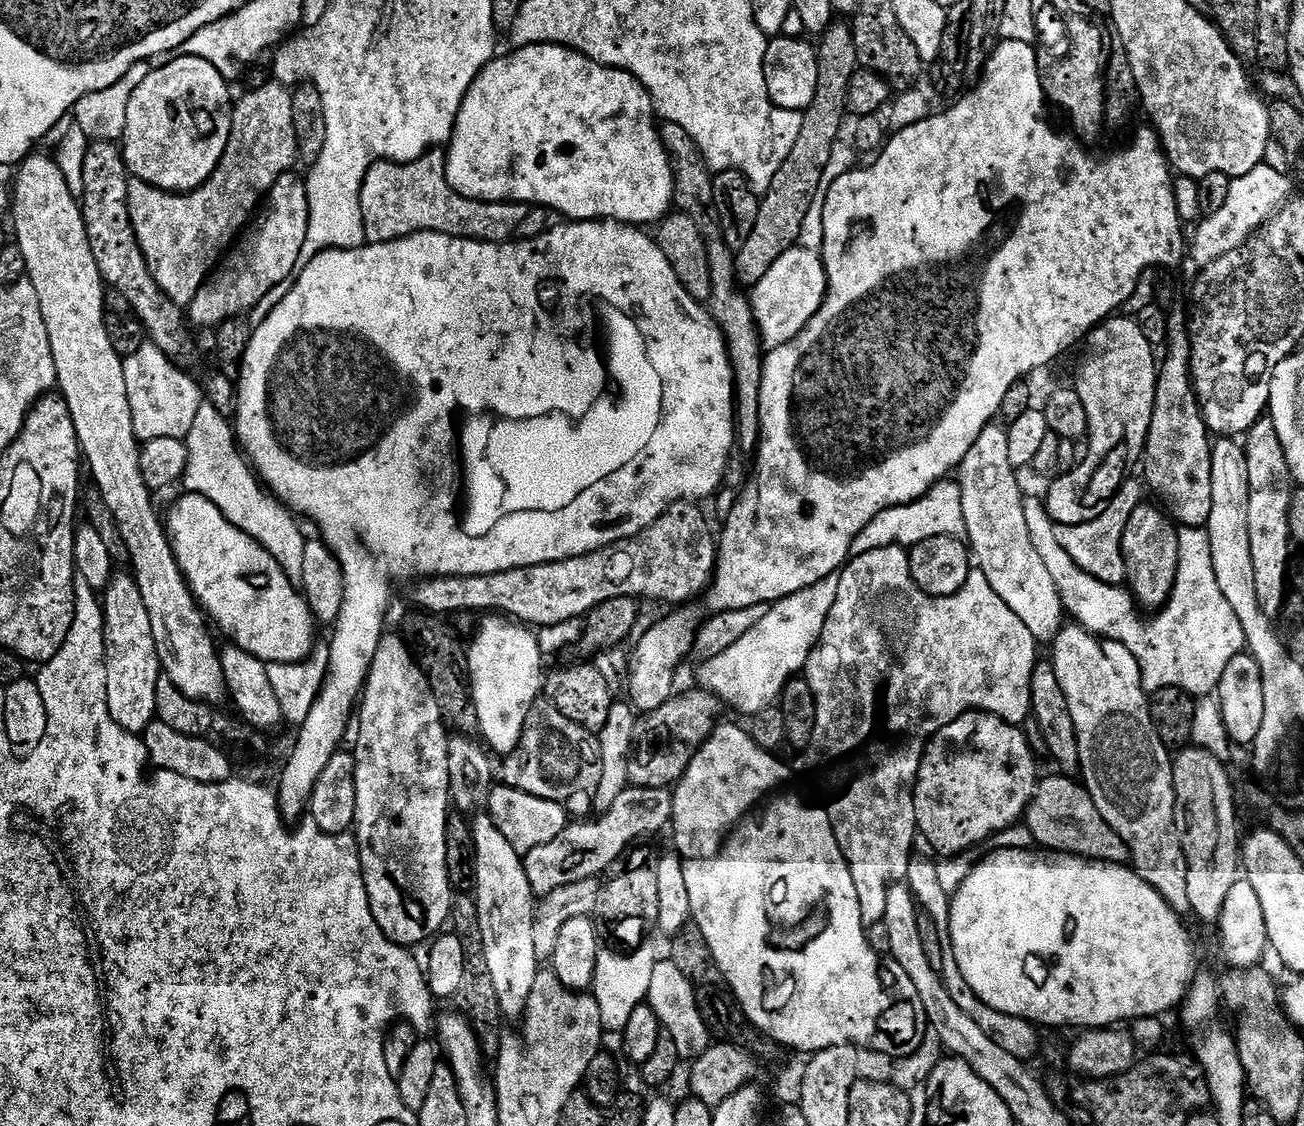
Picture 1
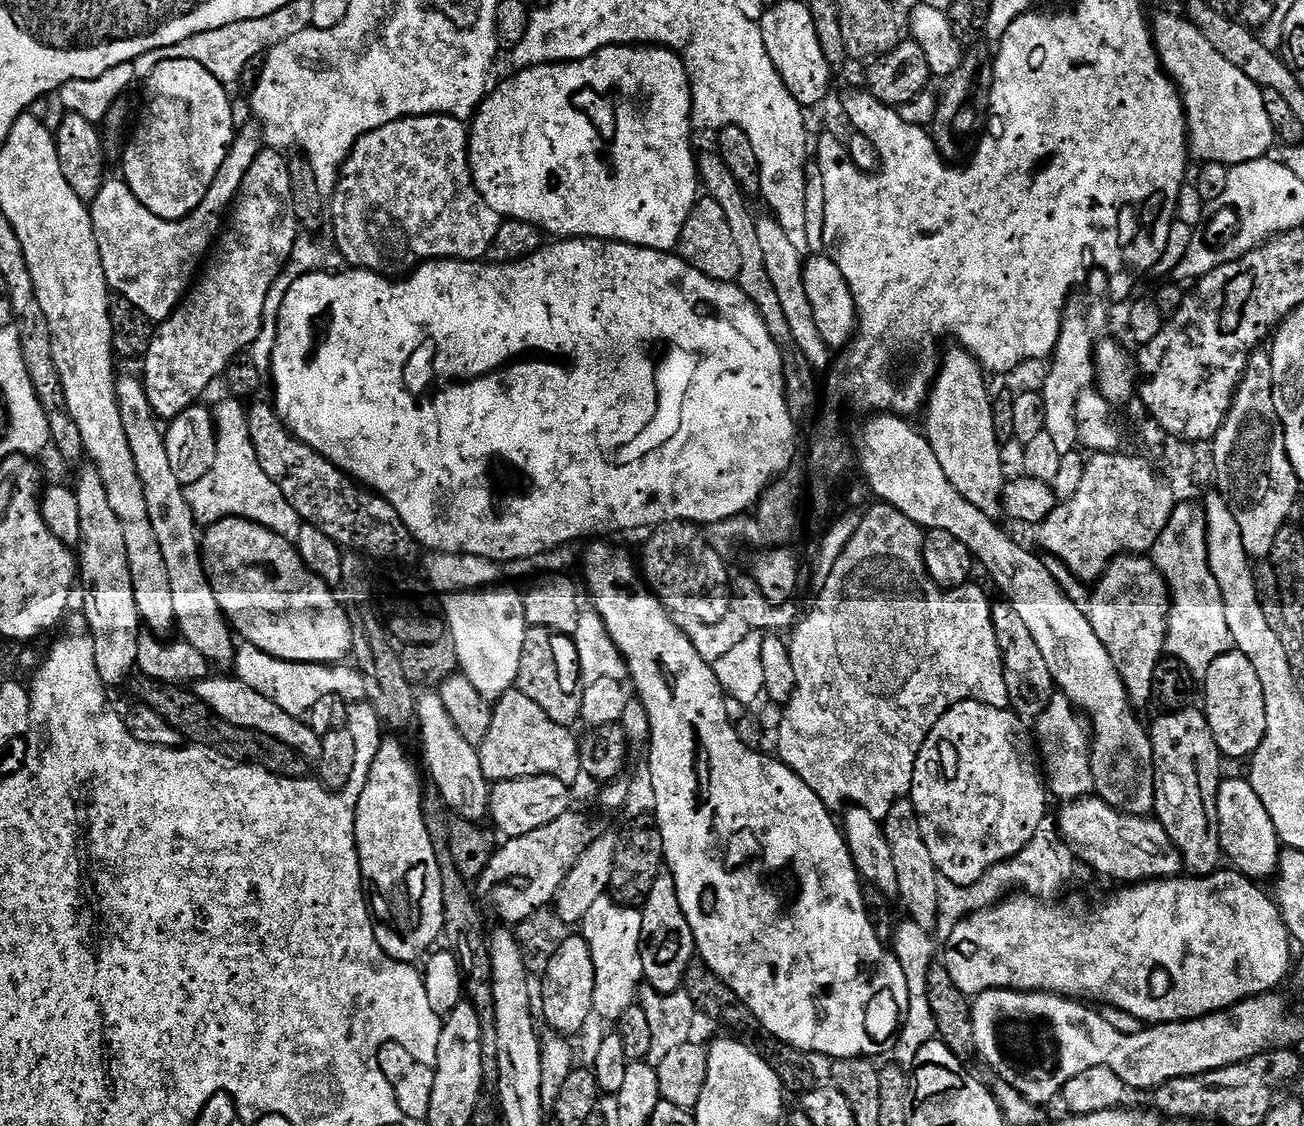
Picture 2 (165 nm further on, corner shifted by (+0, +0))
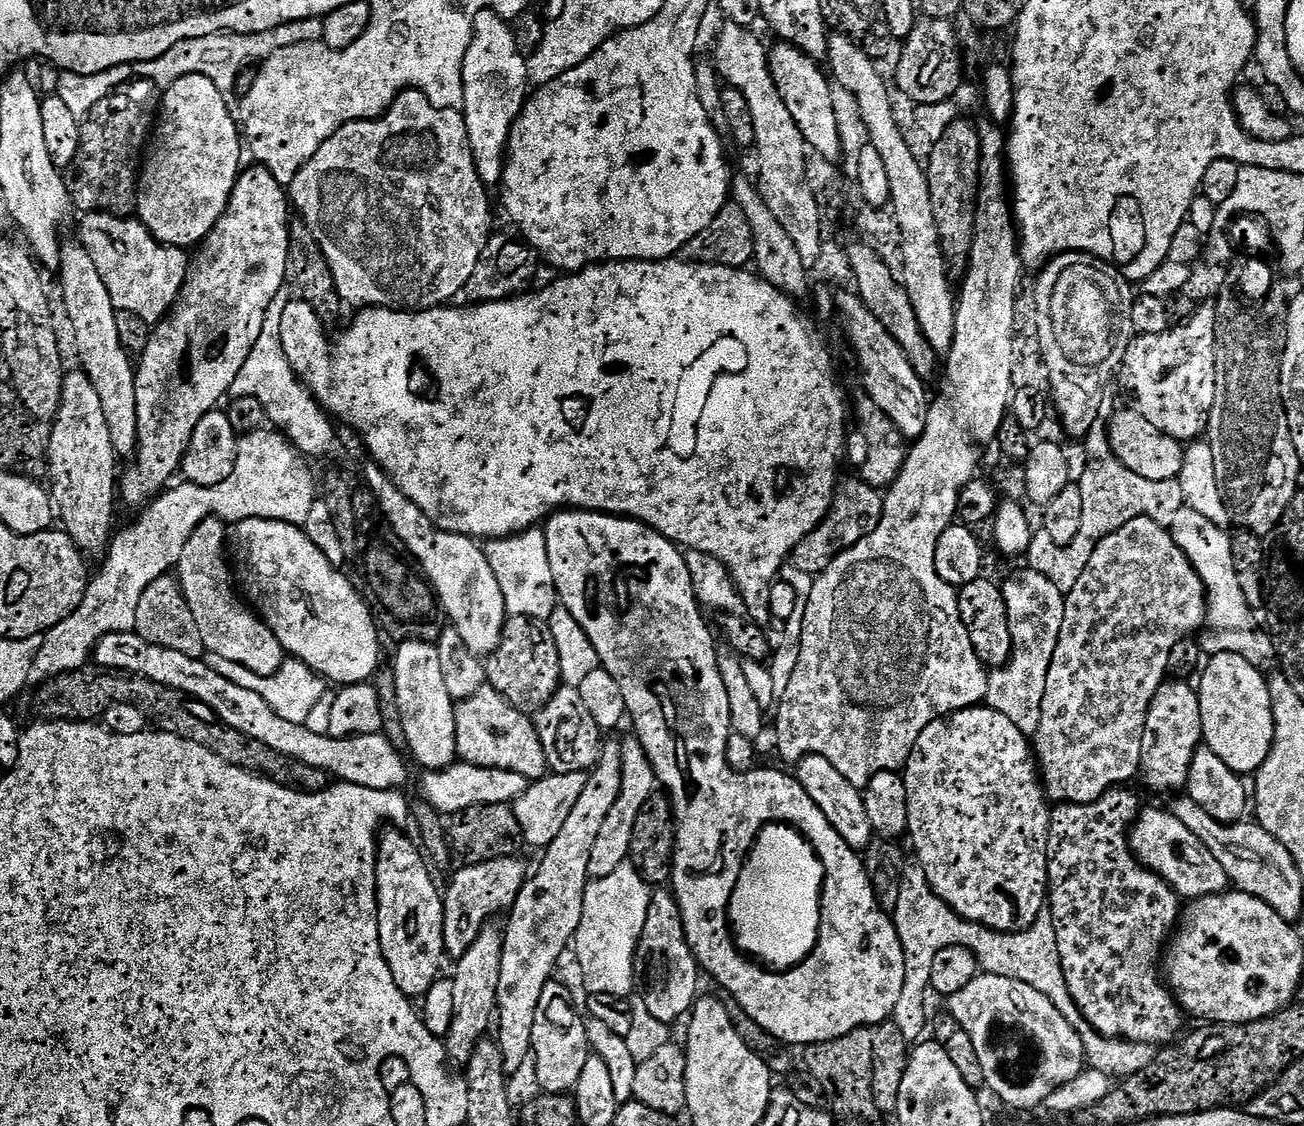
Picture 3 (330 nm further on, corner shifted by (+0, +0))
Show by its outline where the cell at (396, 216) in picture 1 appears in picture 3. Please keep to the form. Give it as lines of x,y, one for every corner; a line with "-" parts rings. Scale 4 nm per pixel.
408,104
404,108
404,116
399,116
398,113
389,111
379,118
365,118
340,125
340,127
320,145
317,152
306,160
300,168
296,169
296,175
293,176
290,181
291,207
295,209
295,211
296,208
300,211
297,212
299,219
304,220
310,230
310,234
314,234
314,238
318,242
318,246
324,255
324,261
330,266
332,277
336,283
336,291
339,293
341,301
348,303
349,300
352,304
364,304
360,306
403,306
408,310
416,310
432,301
451,301
448,299
450,299
463,284
465,287
465,285
471,281
474,273
476,273
476,264
480,260
480,255
483,254
484,248
488,245
490,239
488,227
492,224
492,212
488,209
489,189
486,187
484,181
481,180
476,169
474,154
468,141
468,131
466,130
463,111
448,110
443,112
441,109
431,106
425,107
425,109
424,128
440,143
440,148
436,148
435,142
428,140
428,136
424,132
418,133
416,140
408,133
412,128
412,123
420,116
419,106
416,104

